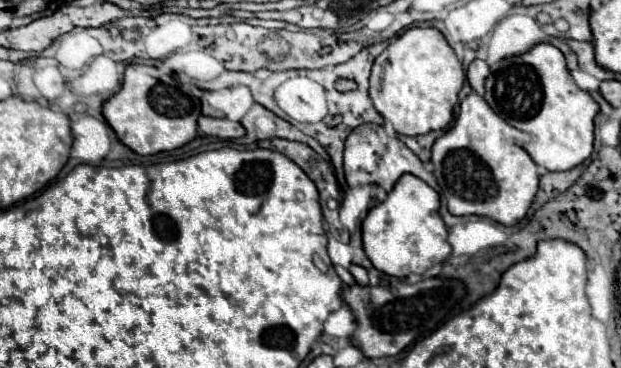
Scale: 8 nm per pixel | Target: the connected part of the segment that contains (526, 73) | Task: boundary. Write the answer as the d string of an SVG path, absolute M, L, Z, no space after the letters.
M541 42L525 54L491 64L485 100L505 122L531 134L533 142L523 148L537 166L551 172L565 172L591 156L599 104L571 80L565 56L553 44Z

